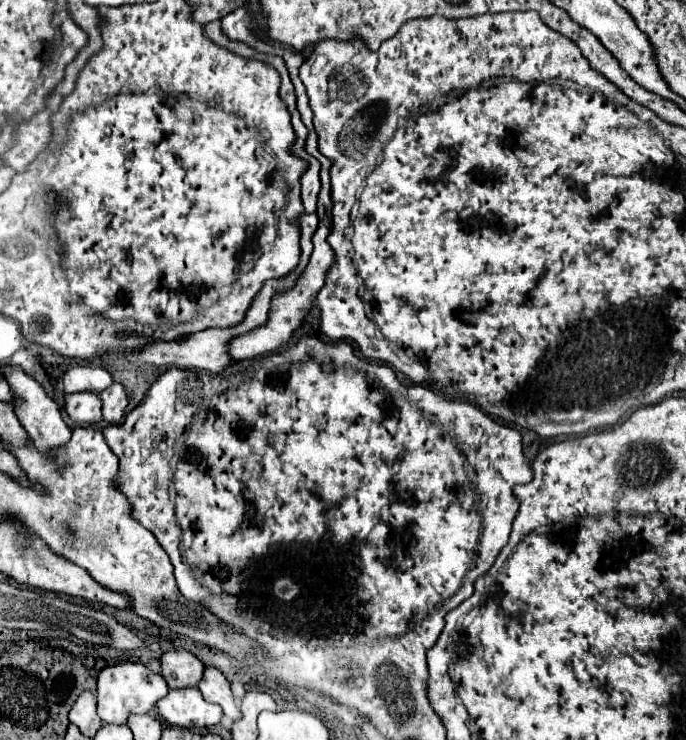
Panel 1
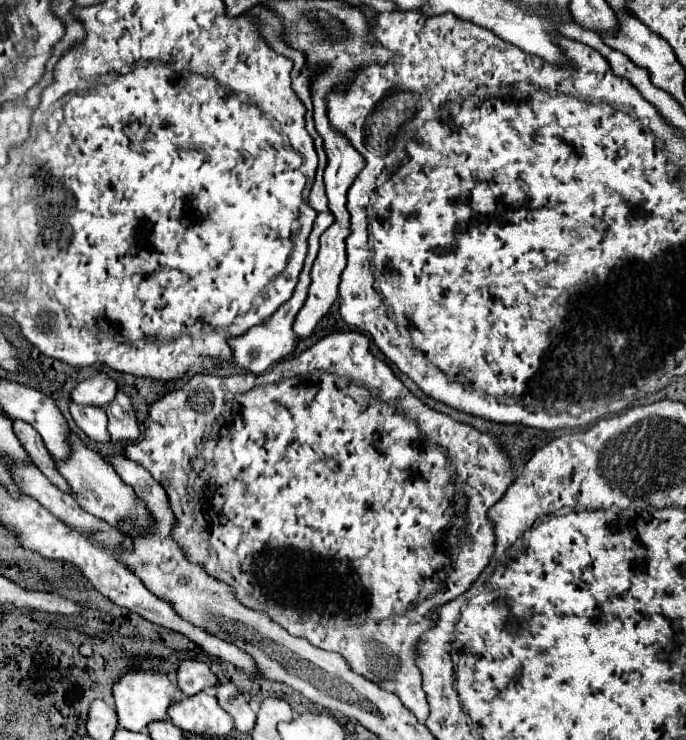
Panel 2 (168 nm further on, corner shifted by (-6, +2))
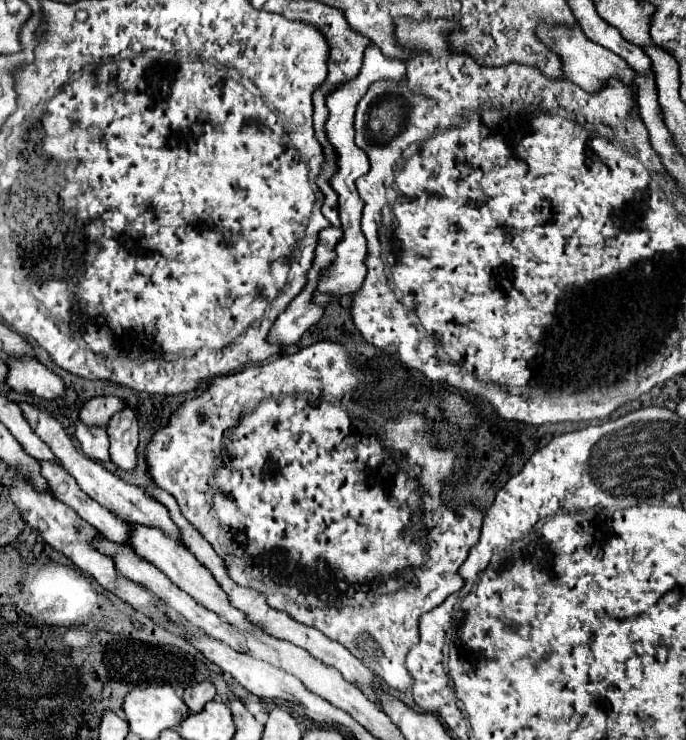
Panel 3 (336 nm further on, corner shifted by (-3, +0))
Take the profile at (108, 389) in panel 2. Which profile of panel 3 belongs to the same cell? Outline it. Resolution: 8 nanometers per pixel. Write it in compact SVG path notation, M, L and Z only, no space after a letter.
M97 395L81 405L79 419L85 425L103 425L105 427L107 421L111 419L111 415L121 411L123 407L125 407L125 403L121 399L117 399L115 395Z

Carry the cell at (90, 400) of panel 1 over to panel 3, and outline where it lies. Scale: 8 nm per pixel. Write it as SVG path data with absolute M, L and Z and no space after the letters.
M79 419L75 423L75 427L77 427L75 437L77 437L79 445L81 445L81 451L91 459L109 461L109 439L107 439L105 429L89 427Z

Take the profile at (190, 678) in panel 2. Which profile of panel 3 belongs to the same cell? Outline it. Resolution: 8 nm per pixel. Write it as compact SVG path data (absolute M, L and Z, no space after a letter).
M201 681L193 687L187 687L183 693L183 701L189 705L191 711L201 711L207 701L215 697L215 685L209 681Z

